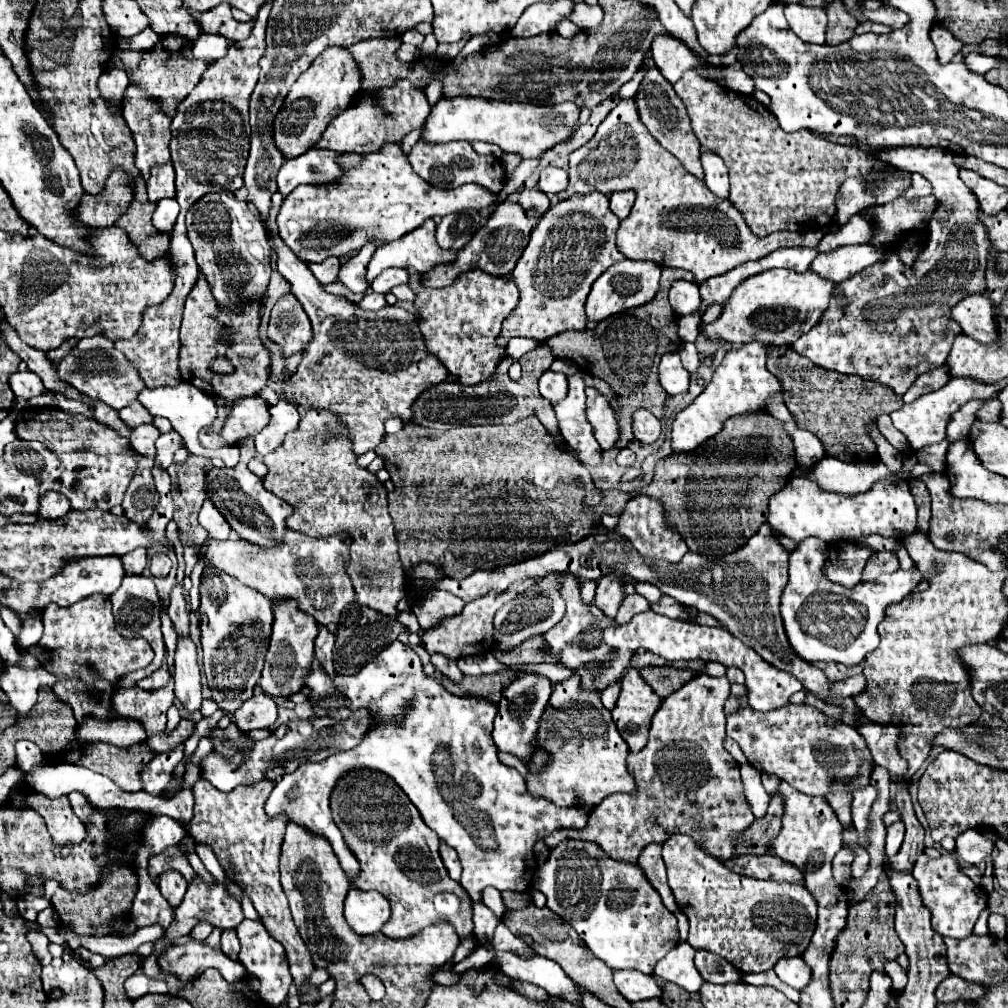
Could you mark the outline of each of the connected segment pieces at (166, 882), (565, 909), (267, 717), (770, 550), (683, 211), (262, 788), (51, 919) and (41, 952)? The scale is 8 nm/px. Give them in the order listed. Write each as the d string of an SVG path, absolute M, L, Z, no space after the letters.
M168 871L168 873L162 873L162 877L158 879L158 887L160 887L164 899L176 909L184 899L188 883L184 881L184 877L180 877L180 873Z
M570 839L562 841L562 845L552 849L548 861L534 873L532 887L540 889L546 895L546 907L566 919L576 929L584 945L588 945L588 949L610 969L638 969L650 975L654 971L654 965L678 943L676 917L662 905L660 895L652 889L642 869L636 863L612 861L594 843Z
M260 693L244 701L244 705L234 713L234 721L240 731L250 729L270 729L276 721L276 703L272 697Z
M764 523L752 539L748 539L738 551L730 555L708 559L704 555L688 551L682 557L682 561L672 563L670 567L650 569L650 573L644 577L642 583L656 585L662 593L674 597L678 603L686 607L694 607L698 611L710 613L736 639L752 647L764 661L768 661L780 671L794 675L804 685L806 691L820 695L842 695L842 697L852 697L860 693L862 691L860 687L866 685L864 675L848 677L846 681L828 683L826 675L820 669L816 669L814 665L802 661L792 653L778 611L786 581L788 581L788 551L774 539L774 535L770 533L770 525Z
M636 97L630 99L620 99L618 105L608 113L608 117L600 123L596 135L592 141L582 145L570 155L570 167L568 167L568 177L570 183L568 187L556 195L558 201L564 201L576 193L592 193L600 191L606 197L610 197L616 191L634 191L636 201L632 205L632 213L620 223L618 227L618 241L616 247L620 253L624 253L626 259L632 261L654 261L662 267L674 267L674 269L686 269L694 273L696 281L704 281L708 277L722 275L746 261L762 259L764 255L780 249L780 247L816 247L818 241L822 239L822 231L777 231L766 237L756 237L748 225L744 223L744 217L740 211L736 211L730 201L722 201L716 195L708 191L704 181L696 179L690 175L672 153L668 153L650 133L644 129L644 123L638 117L636 109Z
M198 779L198 783L194 785L194 799L196 799L194 819L188 827L188 833L198 843L208 843L214 849L222 867L228 869L228 865L234 865L234 869L228 869L228 871L234 873L236 879L244 885L266 931L276 941L280 941L286 949L293 985L301 994L304 993L317 999L320 987L308 984L308 975L312 973L314 965L292 921L288 899L280 885L278 859L280 859L280 845L284 839L284 831L286 831L286 817L280 815L280 817L270 819L264 811L264 801L268 799L268 793L272 791L272 787L274 783L270 779L262 779L248 787L236 787L232 793L222 793L214 789L208 781Z
M48 907L48 909L40 911L38 917L36 917L36 923L42 925L42 927L54 927L54 925L58 925L58 913L56 913L56 909Z
M32 931L32 933L28 933L28 941L30 941L30 945L32 945L32 949L34 949L34 955L38 957L38 961L42 963L42 965L50 965L50 961L52 961L52 955L50 955L50 951L48 951L48 937L44 935L44 933L38 933L38 931Z

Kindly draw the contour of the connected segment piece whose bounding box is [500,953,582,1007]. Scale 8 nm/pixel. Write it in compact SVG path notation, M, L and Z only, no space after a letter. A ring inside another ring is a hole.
M500 953L500 971L508 973L510 977L518 977L530 983L536 983L548 989L550 995L564 997L564 1001L572 1001L572 1005L582 1007L582 997L576 985L566 977L566 973L556 967L550 959L534 957L534 959L520 959L510 953Z

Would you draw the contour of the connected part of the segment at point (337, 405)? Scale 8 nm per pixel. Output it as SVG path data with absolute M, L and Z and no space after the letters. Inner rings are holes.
M280 237L272 239L272 251L276 255L278 273L290 283L290 293L302 303L306 315L312 321L314 337L304 347L304 357L296 371L290 375L290 385L284 389L284 399L304 409L324 409L338 415L338 423L348 427L348 437L352 441L352 449L356 455L362 455L370 449L376 449L386 435L384 423L390 417L400 417L402 423L408 423L412 415L414 399L428 387L438 385L448 379L448 369L436 361L434 353L424 349L424 339L420 337L420 329L416 329L416 315L400 309L400 307L382 307L380 311L360 309L356 303L336 297L324 291L324 287L312 277L312 271L280 241Z

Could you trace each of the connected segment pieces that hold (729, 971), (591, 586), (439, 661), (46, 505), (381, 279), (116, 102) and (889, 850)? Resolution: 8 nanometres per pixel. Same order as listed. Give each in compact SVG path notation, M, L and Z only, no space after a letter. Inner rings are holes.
M696 951L694 963L696 963L696 969L702 975L702 979L708 983L716 983L716 985L738 983L742 977L734 965L730 965L722 957L708 953L708 951L700 951L700 953Z
M584 580L581 589L581 597L584 603L589 604L593 602L595 591L597 587L597 581Z
M432 655L430 657L430 663L434 665L434 669L442 675L442 677L448 677L450 681L454 681L454 683L460 683L462 681L462 673L460 673L460 669L456 667L456 661L450 661L450 659L446 659L444 655Z
M48 491L44 493L44 497L40 497L40 517L44 519L60 519L64 517L64 513L70 511L70 503L64 495Z
M386 269L384 273L380 273L376 277L376 281L372 283L372 289L376 293L384 293L386 295L386 293L390 293L392 287L404 285L404 283L408 283L408 271L406 269Z
M112 67L112 69L106 69L98 81L98 87L102 91L104 97L110 99L112 103L112 111L118 115L120 113L120 107L122 107L122 93L126 91L126 87L130 85L130 79L128 75L118 69L118 67Z
M898 821L898 823L888 827L888 835L886 835L886 855L888 857L898 853L900 845L902 845L902 839L904 839L904 823Z

